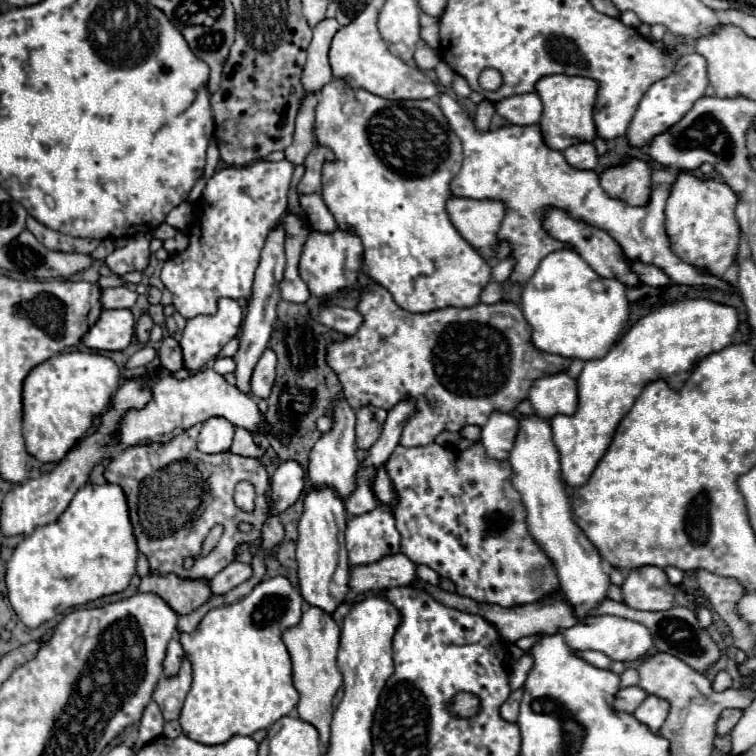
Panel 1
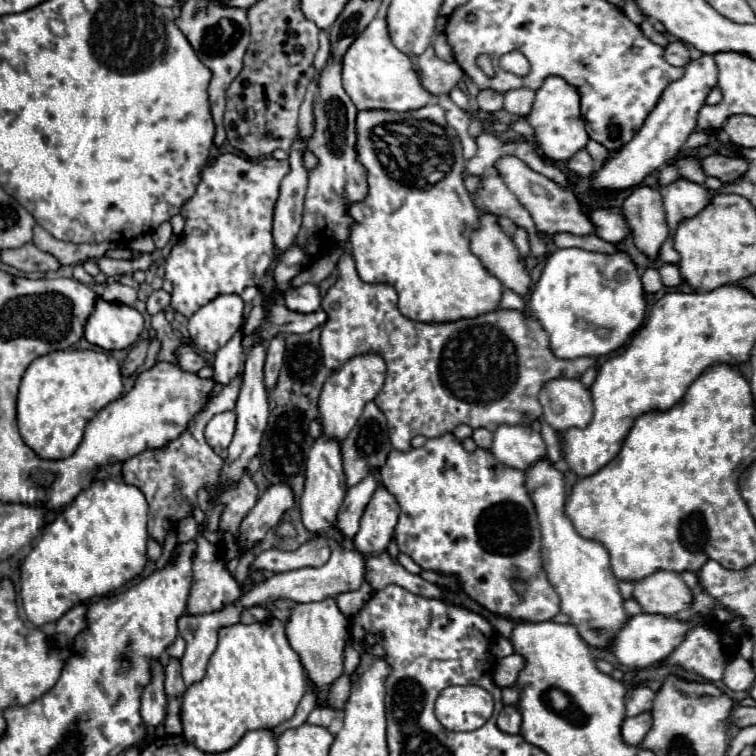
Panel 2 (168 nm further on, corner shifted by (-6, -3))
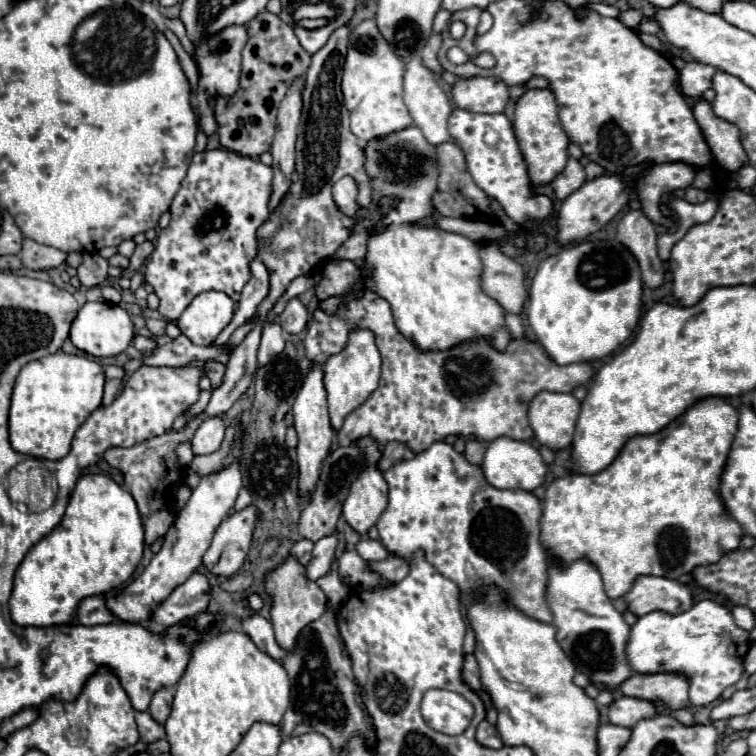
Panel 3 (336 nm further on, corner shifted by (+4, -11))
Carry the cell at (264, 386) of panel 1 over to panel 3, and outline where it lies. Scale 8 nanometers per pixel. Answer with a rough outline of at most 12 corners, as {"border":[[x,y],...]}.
{"border":[[278,322],[262,330],[258,364],[266,366],[284,350]]}

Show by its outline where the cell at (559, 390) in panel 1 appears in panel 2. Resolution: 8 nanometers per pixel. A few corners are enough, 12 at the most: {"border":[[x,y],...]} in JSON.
{"border":[[550,380],[538,400],[556,432],[592,420],[592,396],[580,380]]}

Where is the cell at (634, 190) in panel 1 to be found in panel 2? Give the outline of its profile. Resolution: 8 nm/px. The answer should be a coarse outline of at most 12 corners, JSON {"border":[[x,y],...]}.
{"border":[[636,186],[622,204],[634,244],[656,260],[668,236],[662,194]]}

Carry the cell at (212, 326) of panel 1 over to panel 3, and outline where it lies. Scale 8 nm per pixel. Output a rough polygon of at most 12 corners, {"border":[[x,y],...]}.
{"border":[[208,290],[188,304],[178,328],[208,346],[230,324],[234,302]]}

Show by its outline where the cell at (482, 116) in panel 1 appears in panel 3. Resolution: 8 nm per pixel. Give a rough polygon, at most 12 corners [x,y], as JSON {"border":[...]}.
{"border":[[496,76],[458,78],[452,100],[468,112],[504,112],[508,86]]}

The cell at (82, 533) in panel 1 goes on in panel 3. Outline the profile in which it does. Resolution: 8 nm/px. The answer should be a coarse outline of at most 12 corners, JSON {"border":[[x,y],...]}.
{"border":[[76,482],[20,562],[18,626],[76,622],[144,552],[128,490]]}

